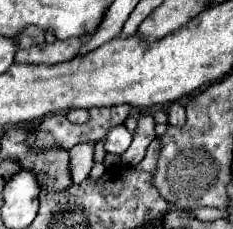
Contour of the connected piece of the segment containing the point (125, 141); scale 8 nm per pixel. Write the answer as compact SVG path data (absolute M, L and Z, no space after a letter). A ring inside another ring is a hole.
M119 124L119 126L111 128L111 130L107 130L107 134L105 134L105 150L111 152L111 154L121 156L129 148L131 138L133 138L131 132L123 124Z

